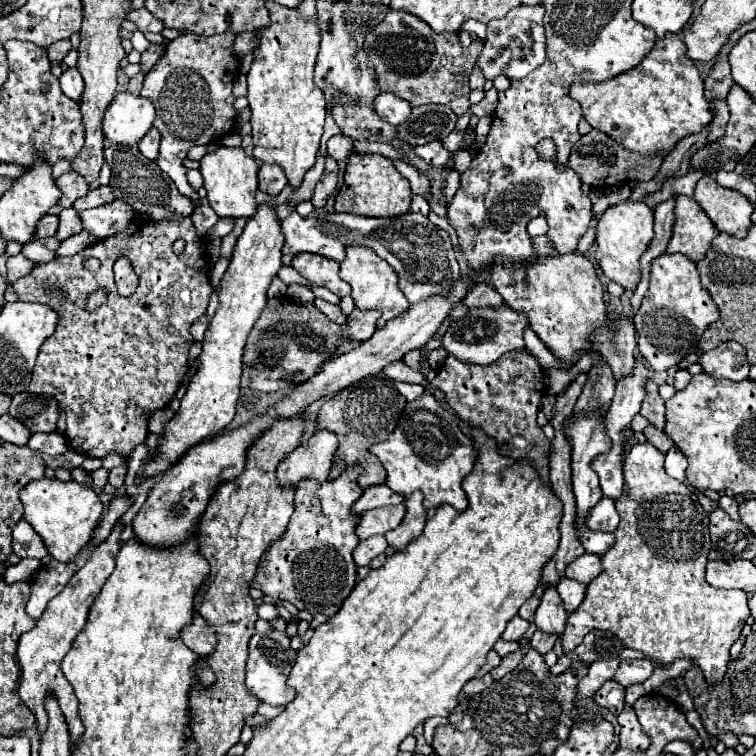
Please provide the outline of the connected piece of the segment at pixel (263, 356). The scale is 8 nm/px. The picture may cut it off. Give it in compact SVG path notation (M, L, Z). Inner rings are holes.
M283 298L269 300L269 308L261 312L243 350L243 386L275 392L309 380L341 344L341 336L341 326L321 314L315 304L295 304Z

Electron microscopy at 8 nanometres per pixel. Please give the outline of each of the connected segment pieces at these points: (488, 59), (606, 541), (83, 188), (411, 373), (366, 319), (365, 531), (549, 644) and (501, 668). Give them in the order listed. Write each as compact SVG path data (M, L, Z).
M543 4L537 6L517 6L507 12L505 18L495 18L487 24L487 40L483 44L483 52L477 58L477 66L483 70L487 80L495 80L497 76L525 78L527 72L535 70L545 60L545 30L543 30Z
M585 530L581 534L581 544L583 544L585 552L589 552L589 554L599 554L601 556L603 552L607 552L613 546L613 542L615 542L615 538L609 532Z
M65 172L63 176L59 176L57 178L57 186L61 188L61 192L63 192L63 196L61 196L61 200L49 210L51 214L59 214L61 210L65 210L65 208L71 208L71 204L77 200L77 198L81 198L81 196L85 196L87 192L89 192L89 186L87 186L87 182L83 180L83 176L79 176L77 172Z
M402 359L387 365L383 369L383 372L394 381L419 384L428 389L438 400L445 399L444 394L440 390L433 388L430 383L427 382L423 374L409 368Z
M355 308L347 316L343 340L347 340L347 342L363 342L363 340L371 338L373 332L375 332L377 318L379 318L379 312L375 312L375 310L357 310Z
M405 504L365 512L357 526L359 540L367 540L375 534L385 534L385 532L397 528L403 522L403 514L405 514Z
M537 630L537 632L533 634L533 638L531 638L531 646L533 646L533 648L539 648L539 652L547 654L547 652L553 650L555 640L557 640L557 636L547 636L547 632L539 632L539 630Z
M517 650L517 652L513 652L513 654L505 656L505 658L501 660L501 664L499 664L497 668L493 668L493 670L491 670L491 676L493 676L495 680L501 680L505 674L513 672L513 670L519 666L521 658L523 658L523 650Z

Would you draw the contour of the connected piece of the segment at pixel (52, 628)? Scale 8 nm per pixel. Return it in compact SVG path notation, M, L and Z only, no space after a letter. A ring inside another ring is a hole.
M123 522L115 524L115 530L111 530L109 538L103 540L91 552L91 556L87 558L85 566L67 582L63 592L51 600L51 604L45 608L43 616L37 620L35 628L31 632L25 632L19 638L19 650L17 650L17 660L19 660L19 666L21 666L19 698L35 714L39 734L43 734L43 730L47 728L47 712L43 708L43 700L45 700L45 696L49 692L59 700L59 706L61 706L61 710L65 714L65 720L69 724L71 740L77 740L83 734L83 724L81 724L81 720L77 716L77 698L73 694L71 684L67 682L67 678L61 672L61 660L71 650L71 644L73 644L75 636L85 628L91 604L95 602L95 598L99 596L103 584L107 582L107 578L115 570L115 556L117 556L121 544L123 544L123 540L121 540L123 528L125 528Z

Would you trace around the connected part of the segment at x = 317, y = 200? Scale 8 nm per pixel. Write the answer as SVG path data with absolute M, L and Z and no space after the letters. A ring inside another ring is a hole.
M325 156L325 172L323 172L319 184L315 186L315 192L311 198L315 208L323 208L327 204L327 198L331 196L331 192L335 190L335 184L337 184L337 172L339 172L337 160L331 156Z

